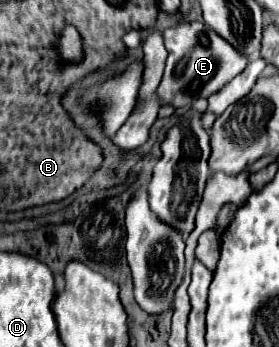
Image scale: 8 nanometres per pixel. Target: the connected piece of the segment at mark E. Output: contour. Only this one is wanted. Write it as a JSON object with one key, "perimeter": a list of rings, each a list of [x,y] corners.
{"perimeter":[[[201,21],[179,23],[171,29],[165,29],[163,37],[169,57],[157,93],[161,103],[171,103],[173,107],[189,107],[193,99],[209,97],[211,93],[219,91],[219,87],[229,83],[235,75],[239,75],[249,63],[247,55],[243,55]]]}

